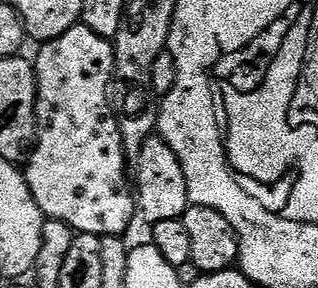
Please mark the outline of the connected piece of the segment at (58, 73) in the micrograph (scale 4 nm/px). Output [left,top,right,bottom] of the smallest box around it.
[25,23,137,237]

